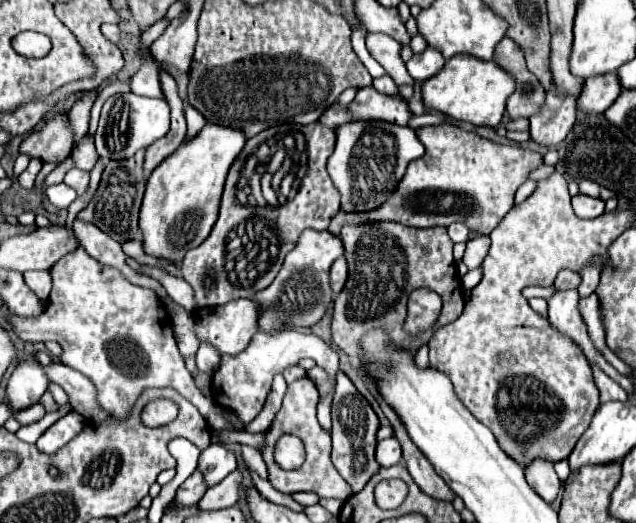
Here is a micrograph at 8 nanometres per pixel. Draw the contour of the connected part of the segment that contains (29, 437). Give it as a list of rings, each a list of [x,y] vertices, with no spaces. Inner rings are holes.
[[[46,416],[42,418],[42,420],[38,420],[38,422],[34,422],[34,424],[28,424],[28,426],[22,426],[18,432],[16,432],[16,436],[22,440],[22,442],[28,442],[28,444],[34,444],[46,430],[48,430],[50,426],[48,426],[48,422],[46,422]]]

